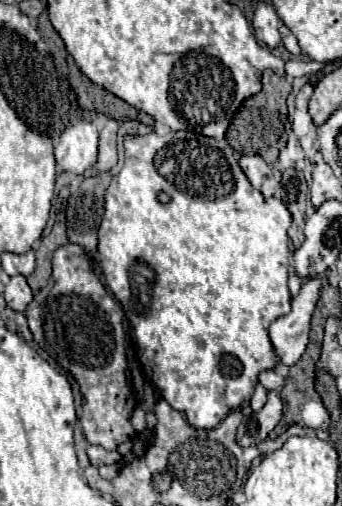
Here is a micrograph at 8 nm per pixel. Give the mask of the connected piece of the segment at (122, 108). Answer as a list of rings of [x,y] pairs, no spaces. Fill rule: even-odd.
[[[67,57],[67,65],[69,65],[69,83],[77,95],[77,101],[83,109],[87,111],[95,111],[95,113],[103,113],[111,119],[135,119],[143,125],[155,125],[155,121],[151,117],[147,117],[145,113],[137,111],[135,107],[131,107],[129,103],[121,101],[119,97],[115,97],[113,93],[105,91],[103,87],[93,85],[75,65],[75,61],[71,57]]]

